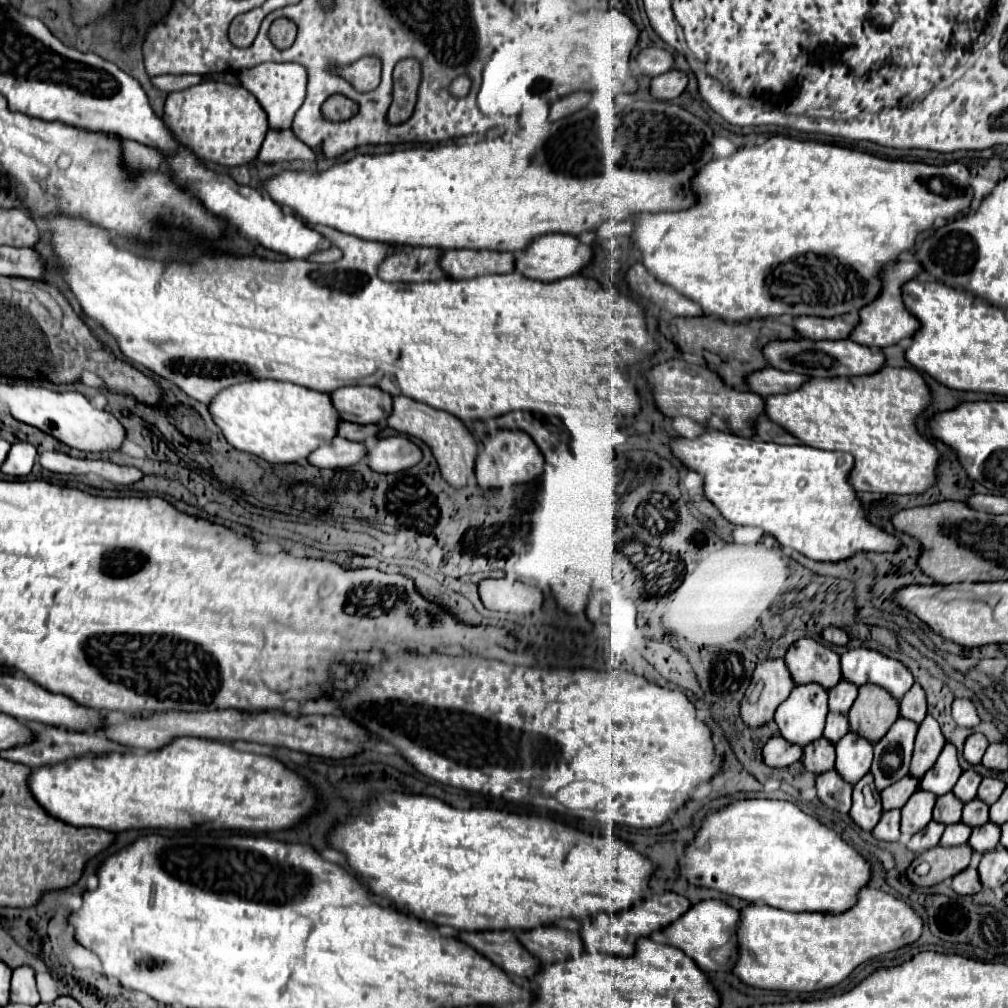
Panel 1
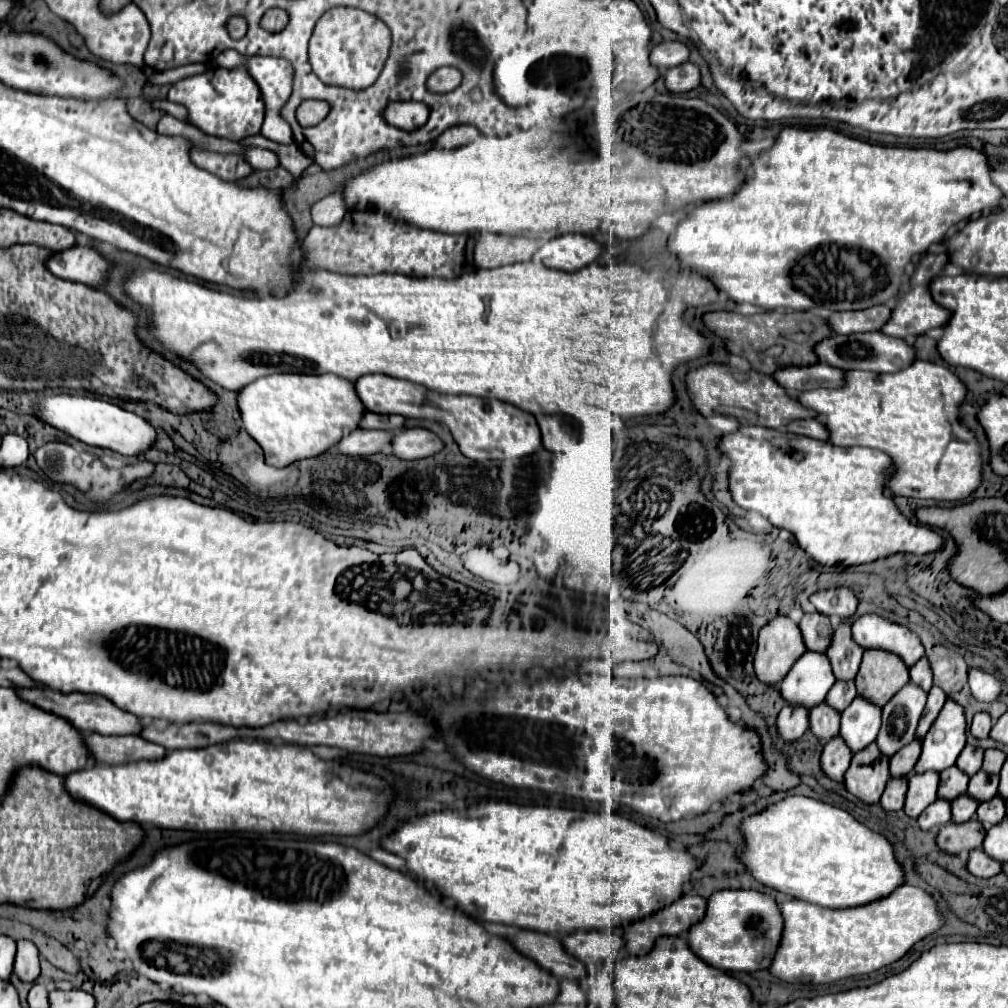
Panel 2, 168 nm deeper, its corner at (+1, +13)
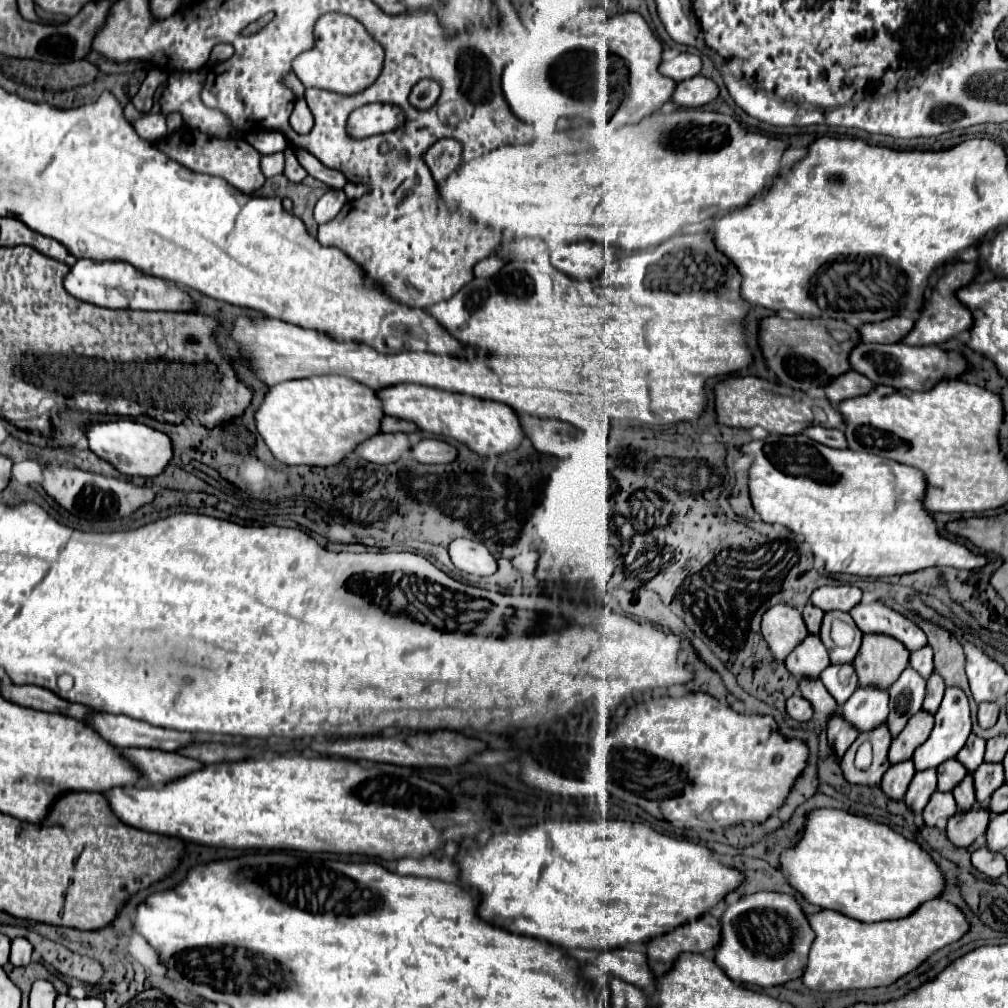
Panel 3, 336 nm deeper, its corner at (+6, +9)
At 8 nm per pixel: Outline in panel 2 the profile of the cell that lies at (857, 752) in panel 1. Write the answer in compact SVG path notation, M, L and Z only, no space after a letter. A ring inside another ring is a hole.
M856 697L850 707L842 713L840 723L840 737L844 737L846 745L852 753L874 743L880 729L880 707L872 705L870 701Z

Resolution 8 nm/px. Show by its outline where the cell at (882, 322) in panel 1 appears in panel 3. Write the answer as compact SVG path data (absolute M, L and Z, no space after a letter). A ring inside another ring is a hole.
M959 261L955 265L947 265L945 275L939 279L937 289L933 291L931 299L925 303L925 307L921 311L921 319L915 323L915 329L903 339L903 343L907 343L907 345L941 345L941 343L953 339L955 335L969 331L973 317L965 305L959 305L959 301L955 301L955 289L963 289L963 285L971 283L979 273L981 273L981 269L977 263Z

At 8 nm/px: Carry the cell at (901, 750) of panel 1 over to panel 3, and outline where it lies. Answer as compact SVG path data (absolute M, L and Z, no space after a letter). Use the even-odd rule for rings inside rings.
M907 667L899 679L891 685L891 711L887 717L891 735L897 737L899 729L903 729L909 721L909 717L913 717L921 705L923 705L923 697L925 697L925 681L923 677L919 677L919 673L915 673L915 669Z

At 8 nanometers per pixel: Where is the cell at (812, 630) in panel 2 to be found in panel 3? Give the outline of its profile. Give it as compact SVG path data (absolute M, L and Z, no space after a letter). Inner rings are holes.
M807 603L805 605L805 609L803 609L803 619L805 619L805 625L807 625L807 629L809 629L809 633L819 633L819 629L821 629L821 621L823 621L823 611L819 609L819 607L815 607L815 605L811 605L811 603Z

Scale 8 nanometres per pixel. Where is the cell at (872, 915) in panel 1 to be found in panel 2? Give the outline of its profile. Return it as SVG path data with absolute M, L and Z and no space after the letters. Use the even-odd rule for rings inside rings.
M900 885L892 891L892 895L850 909L824 909L804 901L786 901L780 903L778 909L784 919L784 929L782 929L782 941L770 961L768 971L776 979L788 983L832 983L850 975L872 973L880 967L898 961L914 943L938 931L942 925L942 917L932 897L926 891L912 885Z

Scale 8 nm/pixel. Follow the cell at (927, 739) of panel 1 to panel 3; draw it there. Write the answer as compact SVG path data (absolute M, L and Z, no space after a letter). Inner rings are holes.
M933 671L931 677L927 679L927 697L925 697L925 703L923 703L923 709L929 711L929 713L935 713L941 705L941 699L943 699L943 693L945 693L945 685L943 685L943 679L937 677L937 673Z

